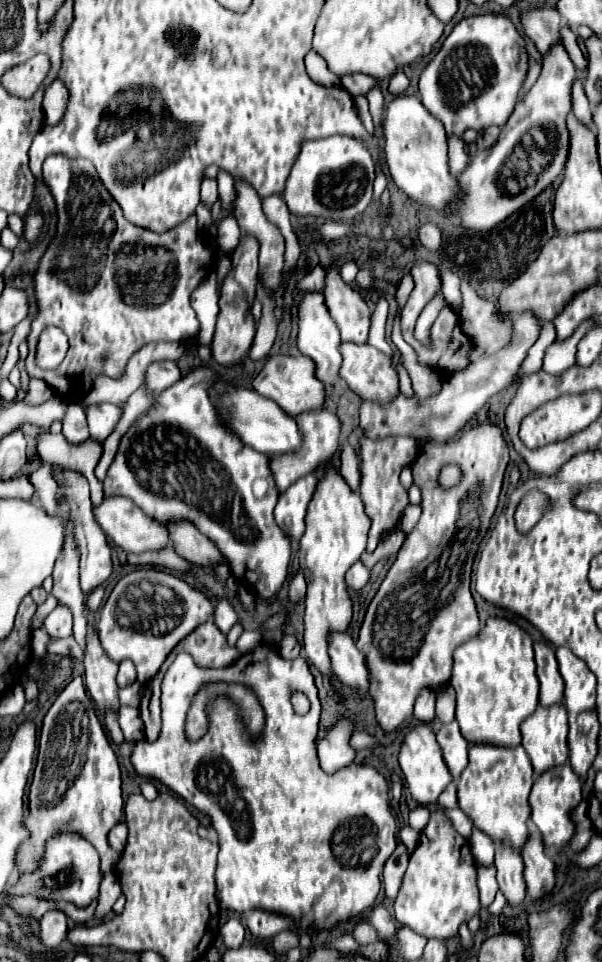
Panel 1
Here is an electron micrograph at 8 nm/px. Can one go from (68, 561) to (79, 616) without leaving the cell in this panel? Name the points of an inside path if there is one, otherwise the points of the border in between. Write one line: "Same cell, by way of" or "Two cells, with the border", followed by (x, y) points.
Same cell, by way of (73, 589)

